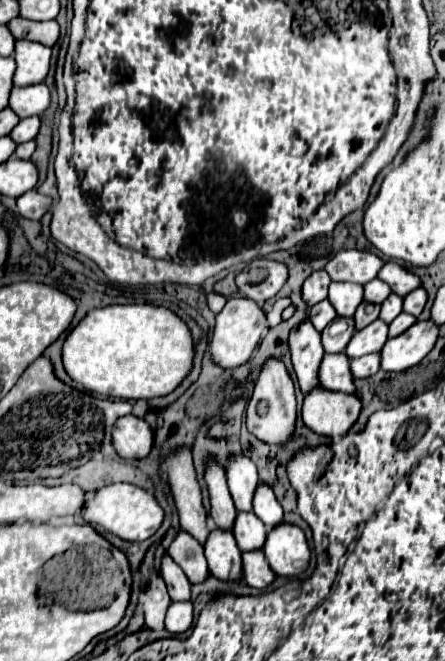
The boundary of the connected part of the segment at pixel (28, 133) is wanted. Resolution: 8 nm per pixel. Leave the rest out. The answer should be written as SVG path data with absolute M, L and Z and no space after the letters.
M32 116L32 118L26 118L26 120L20 120L16 130L12 132L12 138L14 142L28 142L28 140L34 140L36 134L40 130L40 116Z

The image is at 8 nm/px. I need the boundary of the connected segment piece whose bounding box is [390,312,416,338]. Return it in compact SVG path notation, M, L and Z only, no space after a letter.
M402 312L402 314L390 324L390 338L406 332L414 322L416 322L416 316L412 316L412 314L408 314L408 312Z

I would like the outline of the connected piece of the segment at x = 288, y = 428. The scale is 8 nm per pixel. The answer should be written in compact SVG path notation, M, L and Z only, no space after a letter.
M278 358L266 360L258 380L254 394L248 402L248 414L246 414L246 426L248 430L260 438L266 444L276 444L284 446L288 440L294 438L294 428L296 428L296 394L294 394L294 384L292 378L288 376L284 364Z

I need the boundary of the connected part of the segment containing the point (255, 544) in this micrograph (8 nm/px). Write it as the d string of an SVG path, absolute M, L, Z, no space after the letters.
M240 514L236 516L236 526L234 526L234 538L238 542L238 548L242 552L252 552L252 550L260 550L266 542L266 526L260 522L260 518L256 518L254 514Z

